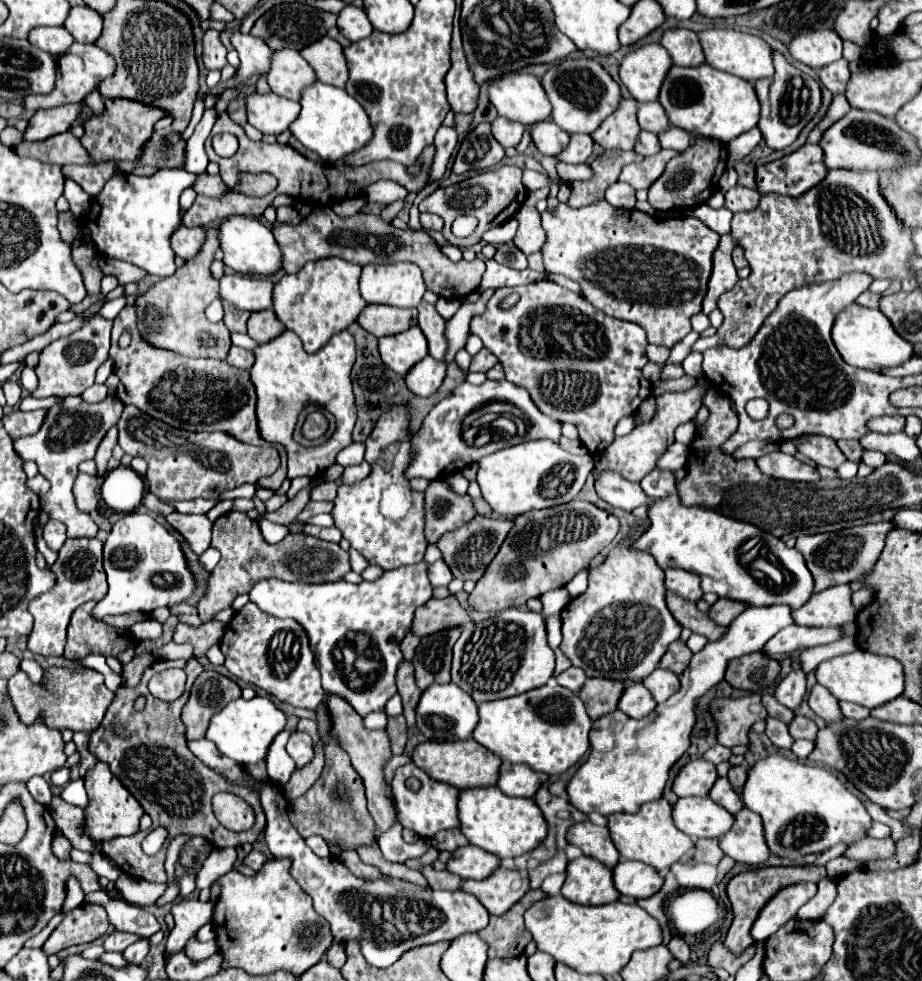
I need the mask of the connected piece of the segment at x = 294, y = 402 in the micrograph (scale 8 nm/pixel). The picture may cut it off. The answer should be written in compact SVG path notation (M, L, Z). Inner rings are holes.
M286 330L276 340L270 340L266 344L260 344L254 350L256 362L254 368L250 368L252 382L256 386L258 404L256 404L256 416L260 420L260 434L268 442L280 442L288 448L288 478L296 476L310 476L322 472L322 468L328 468L334 464L336 454L352 444L352 428L356 424L356 404L352 394L352 364L356 360L356 344L348 330L336 334L330 338L330 342L320 348L314 354L304 352L300 338ZM306 404L320 404L328 412L336 416L336 432L334 436L322 444L304 448L296 442L292 442L292 430L296 424L296 416Z

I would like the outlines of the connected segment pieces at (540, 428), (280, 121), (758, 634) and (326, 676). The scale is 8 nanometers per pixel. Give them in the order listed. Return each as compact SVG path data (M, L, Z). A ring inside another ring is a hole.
M486 380L482 386L462 382L430 410L420 430L412 436L412 462L404 476L426 480L448 476L496 450L538 438L556 442L560 438L560 422L544 416L532 402L528 390L508 380Z
M252 92L246 96L248 122L262 134L282 134L300 116L300 104L284 100L276 94Z
M780 604L772 608L746 608L738 618L732 620L730 626L726 626L722 638L708 642L692 656L688 668L684 674L680 674L682 688L664 704L658 704L652 716L634 720L622 710L616 710L594 720L590 730L592 752L568 784L570 802L584 814L600 812L610 816L614 812L638 812L642 804L662 798L670 768L690 748L698 700L712 686L724 680L730 660L758 652L764 642L772 638L772 634L792 624L792 610L788 606Z
M424 560L388 570L374 582L350 584L340 580L336 584L288 584L262 580L250 592L250 602L260 610L274 618L292 618L306 630L324 690L348 700L360 716L384 710L386 702L398 692L396 670L404 660L400 642L412 628L414 610L430 598L432 586ZM344 646L356 648L356 662L350 666L344 664Z

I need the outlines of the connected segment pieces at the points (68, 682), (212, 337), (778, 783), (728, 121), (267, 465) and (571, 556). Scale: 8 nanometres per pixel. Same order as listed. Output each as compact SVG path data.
M50 668L44 674L44 688L32 684L28 676L20 670L16 676L8 680L8 692L16 706L16 712L22 722L32 724L38 714L44 714L44 720L50 728L70 728L70 730L94 730L100 726L106 708L114 700L114 692L110 692L104 684L104 676L94 670L64 670L64 668Z
M218 228L206 230L206 244L196 258L186 262L174 276L156 282L148 292L136 296L136 314L140 336L154 348L172 350L188 358L218 358L226 360L230 350L230 330L220 322L212 324L206 318L206 308L218 298L218 280L210 272L210 264L218 250Z
M782 756L762 758L750 768L746 786L742 790L742 798L748 810L762 816L764 836L766 836L766 842L772 854L780 858L788 858L788 860L796 860L806 854L822 854L828 848L842 844L842 842L852 846L854 842L862 840L872 828L872 818L866 806L862 804L862 800L856 794L852 794L832 772L828 772L826 768L808 766L808 764L788 760Z
M708 64L696 68L672 66L660 90L660 104L674 126L724 144L738 138L742 132L752 130L760 120L760 102L754 86Z
M126 406L118 420L118 444L126 454L142 456L148 462L148 490L164 502L194 498L218 500L222 492L274 474L280 466L280 454L274 446L254 446L226 432L178 430L140 412L136 406Z
M572 500L556 508L532 510L518 516L508 540L504 540L500 552L470 592L470 606L478 612L498 614L524 606L530 598L540 598L548 590L564 588L578 570L586 568L598 552L610 546L618 528L620 522L616 516L584 500Z

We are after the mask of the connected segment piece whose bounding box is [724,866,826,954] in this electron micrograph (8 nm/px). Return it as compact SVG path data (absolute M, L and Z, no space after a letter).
M796 866L796 868L760 868L760 870L750 870L750 872L744 872L744 874L738 874L730 880L728 884L728 898L732 902L732 910L734 910L734 922L724 938L724 944L740 954L746 946L750 946L754 940L750 936L750 930L760 914L760 910L764 908L764 904L768 904L768 900L780 892L782 888L786 886L792 886L792 884L798 884L798 882L820 882L822 878L826 878L826 868L824 866Z

